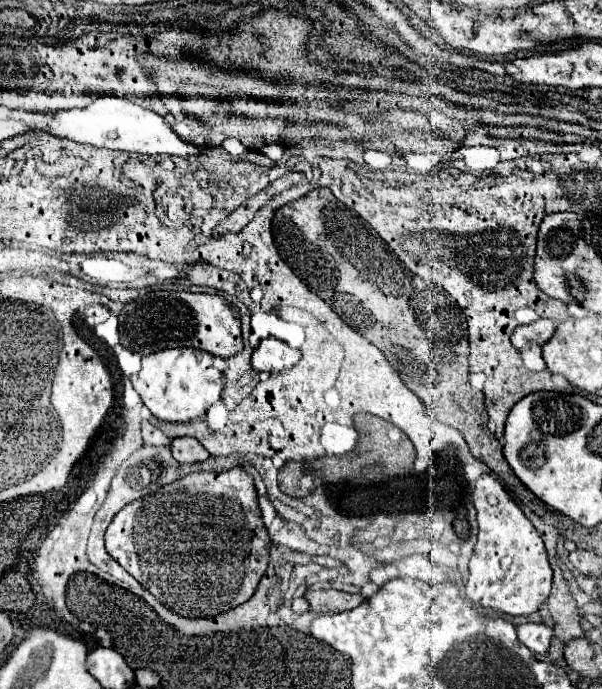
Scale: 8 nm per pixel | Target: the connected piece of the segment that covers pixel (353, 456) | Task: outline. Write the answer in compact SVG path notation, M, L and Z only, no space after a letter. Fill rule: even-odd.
M356 414L354 428L358 430L358 444L352 452L332 458L316 458L304 462L286 462L278 470L278 486L288 496L308 496L312 490L326 482L348 482L348 484L374 484L392 476L406 476L412 472L416 450L412 442L394 424L380 420L370 414Z

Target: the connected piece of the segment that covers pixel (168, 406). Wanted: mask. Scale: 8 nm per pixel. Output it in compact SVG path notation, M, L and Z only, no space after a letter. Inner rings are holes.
M170 348L142 358L142 368L132 376L132 386L148 410L164 422L190 422L206 414L220 400L222 372L212 366L214 356L196 348Z

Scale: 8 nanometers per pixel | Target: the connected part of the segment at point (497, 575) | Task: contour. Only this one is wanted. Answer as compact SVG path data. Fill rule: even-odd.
M492 474L478 476L472 486L472 502L478 514L480 532L470 558L466 596L478 606L494 608L510 616L528 616L540 608L552 588L552 568L546 558L544 542Z

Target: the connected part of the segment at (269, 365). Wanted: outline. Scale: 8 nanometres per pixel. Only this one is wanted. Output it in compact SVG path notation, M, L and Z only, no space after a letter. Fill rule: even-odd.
M264 338L252 352L256 372L282 372L300 360L300 350L290 348L278 338Z

